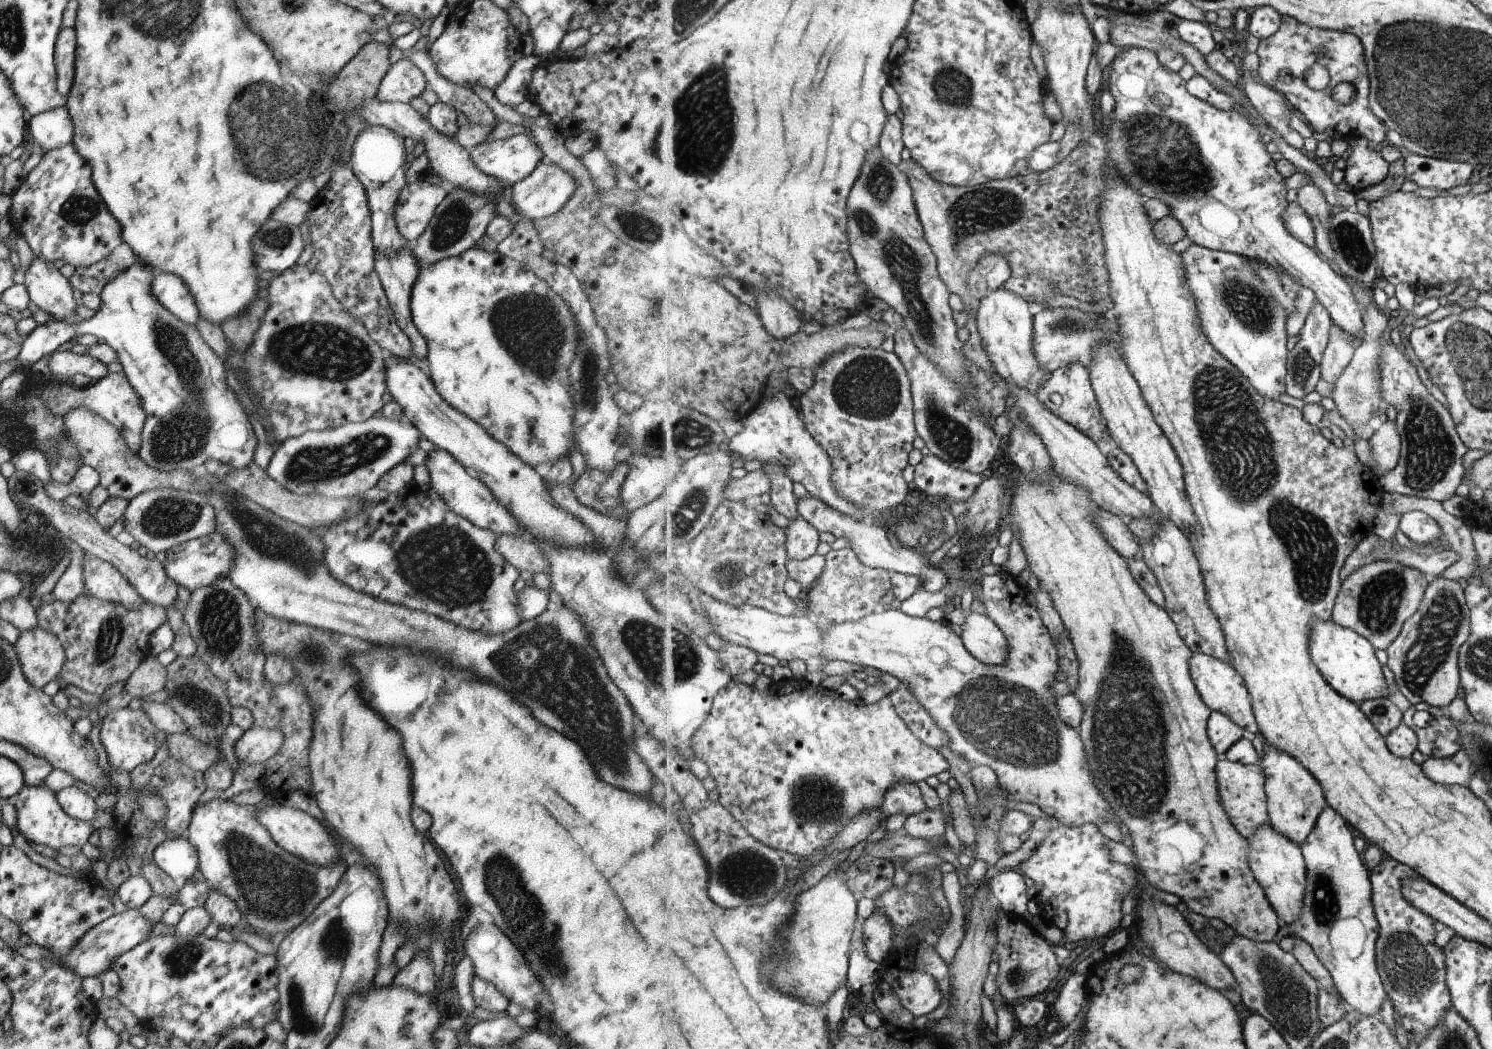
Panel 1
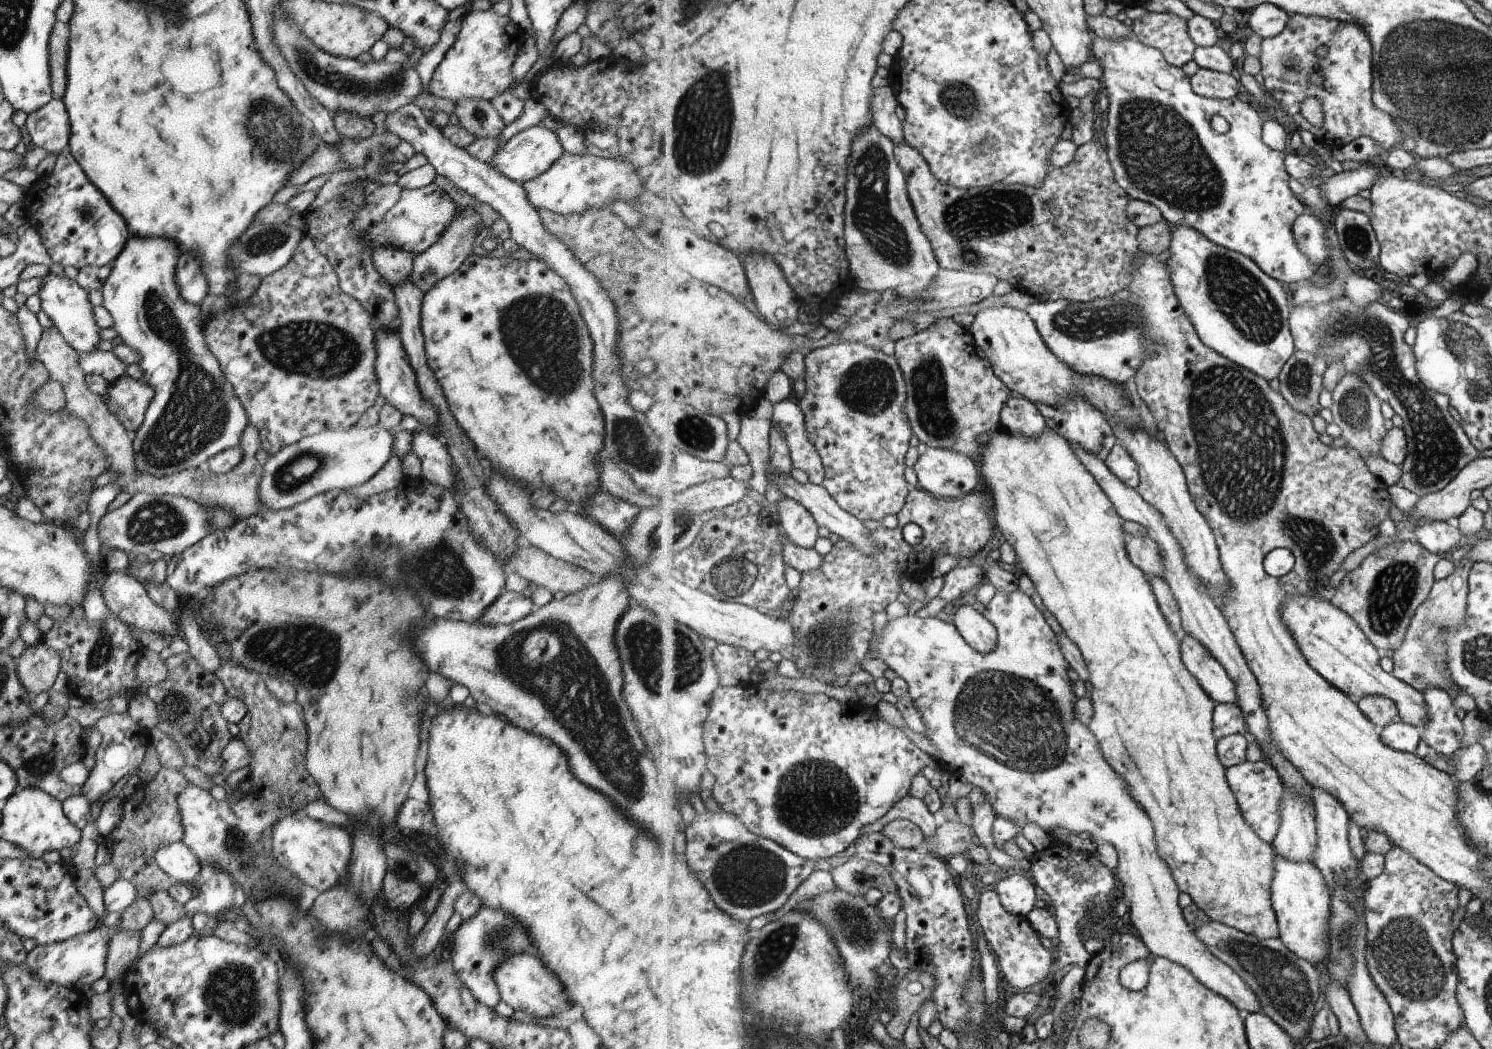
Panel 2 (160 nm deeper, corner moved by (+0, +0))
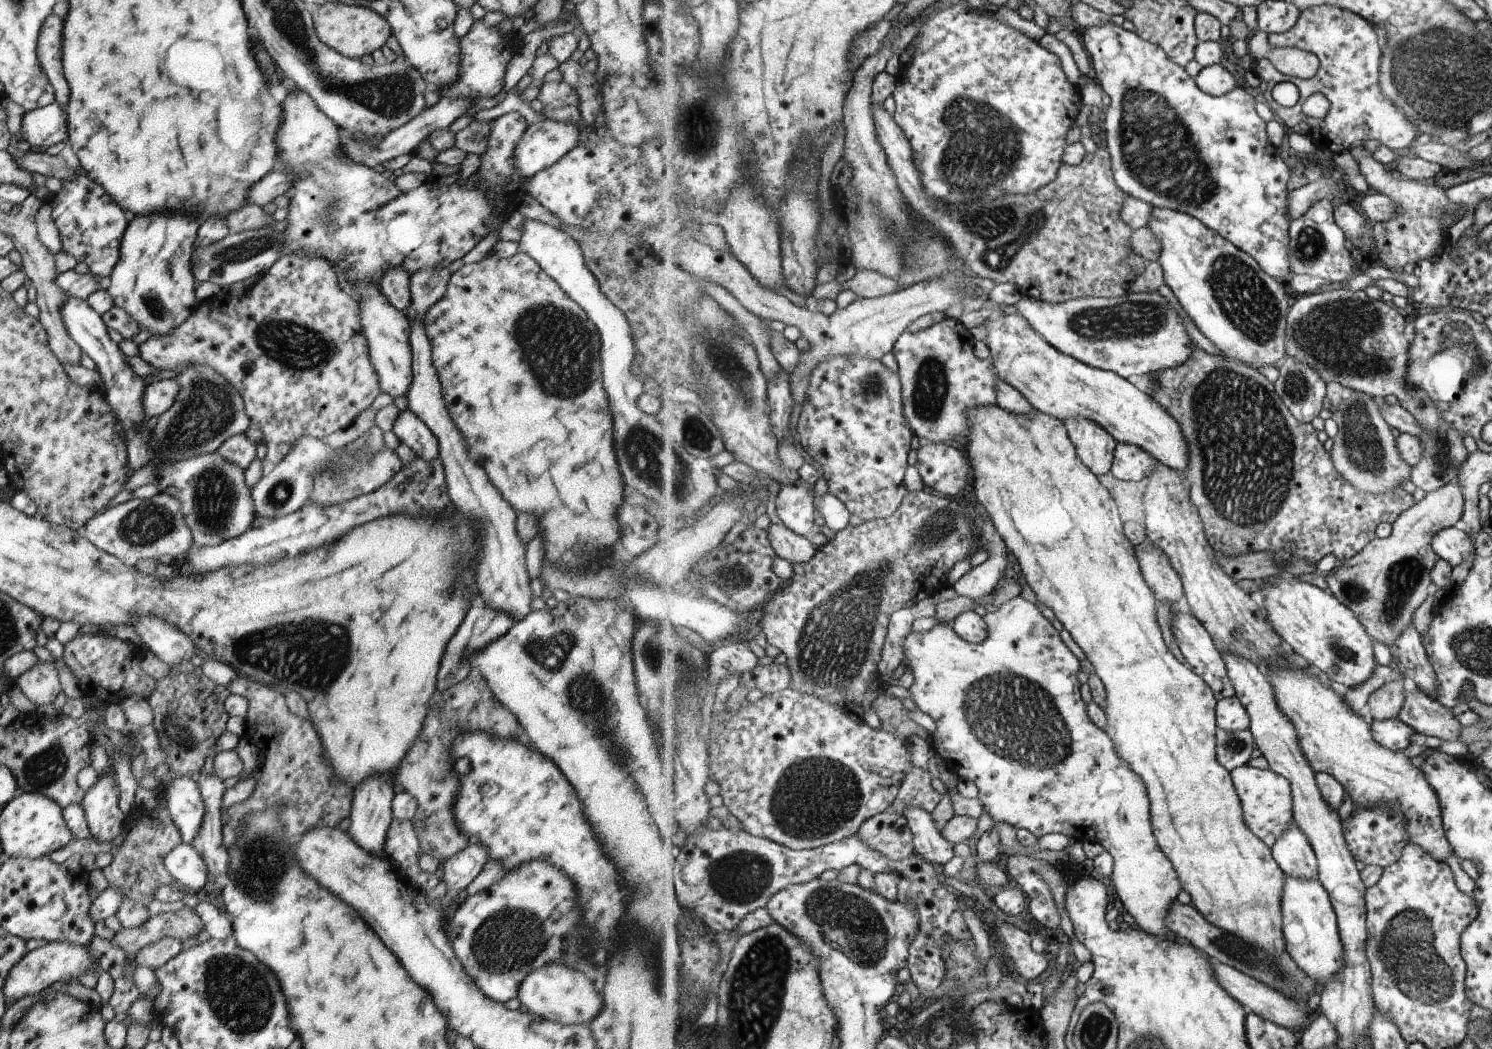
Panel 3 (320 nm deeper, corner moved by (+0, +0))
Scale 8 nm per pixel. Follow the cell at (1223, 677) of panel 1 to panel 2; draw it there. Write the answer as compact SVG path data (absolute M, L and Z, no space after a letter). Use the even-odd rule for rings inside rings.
M1181 631L1182 659L1202 687L1219 703L1237 703L1235 679L1198 638Z

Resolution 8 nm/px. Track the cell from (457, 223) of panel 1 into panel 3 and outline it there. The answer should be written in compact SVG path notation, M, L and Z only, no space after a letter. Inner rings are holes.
M447 266L443 268L425 268L410 275L408 288L410 302L405 309L407 320L422 320L429 306L433 306L443 294L449 281L450 273Z

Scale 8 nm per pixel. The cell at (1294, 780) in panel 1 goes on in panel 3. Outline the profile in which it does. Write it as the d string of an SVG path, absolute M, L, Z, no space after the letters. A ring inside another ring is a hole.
M1294 821L1272 847L1274 858L1285 875L1295 878L1318 878L1319 860L1311 838Z

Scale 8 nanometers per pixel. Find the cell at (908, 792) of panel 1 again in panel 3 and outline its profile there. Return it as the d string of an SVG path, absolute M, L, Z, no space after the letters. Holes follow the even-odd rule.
M910 808L905 816L914 832L916 853L922 854L933 864L943 865L953 860L954 844L937 828L932 813Z

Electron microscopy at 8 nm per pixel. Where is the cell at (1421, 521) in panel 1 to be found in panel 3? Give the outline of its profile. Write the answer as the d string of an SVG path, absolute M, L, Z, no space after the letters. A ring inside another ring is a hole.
M1463 526L1450 527L1435 534L1432 546L1440 559L1447 560L1452 567L1463 564L1471 555L1475 557L1476 546Z

